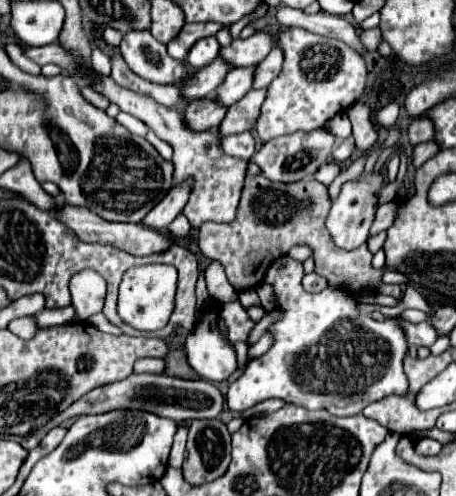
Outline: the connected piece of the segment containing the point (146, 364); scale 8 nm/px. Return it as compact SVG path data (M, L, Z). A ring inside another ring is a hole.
M142 358L134 364L134 372L136 374L144 374L144 372L164 372L166 362L160 358Z

